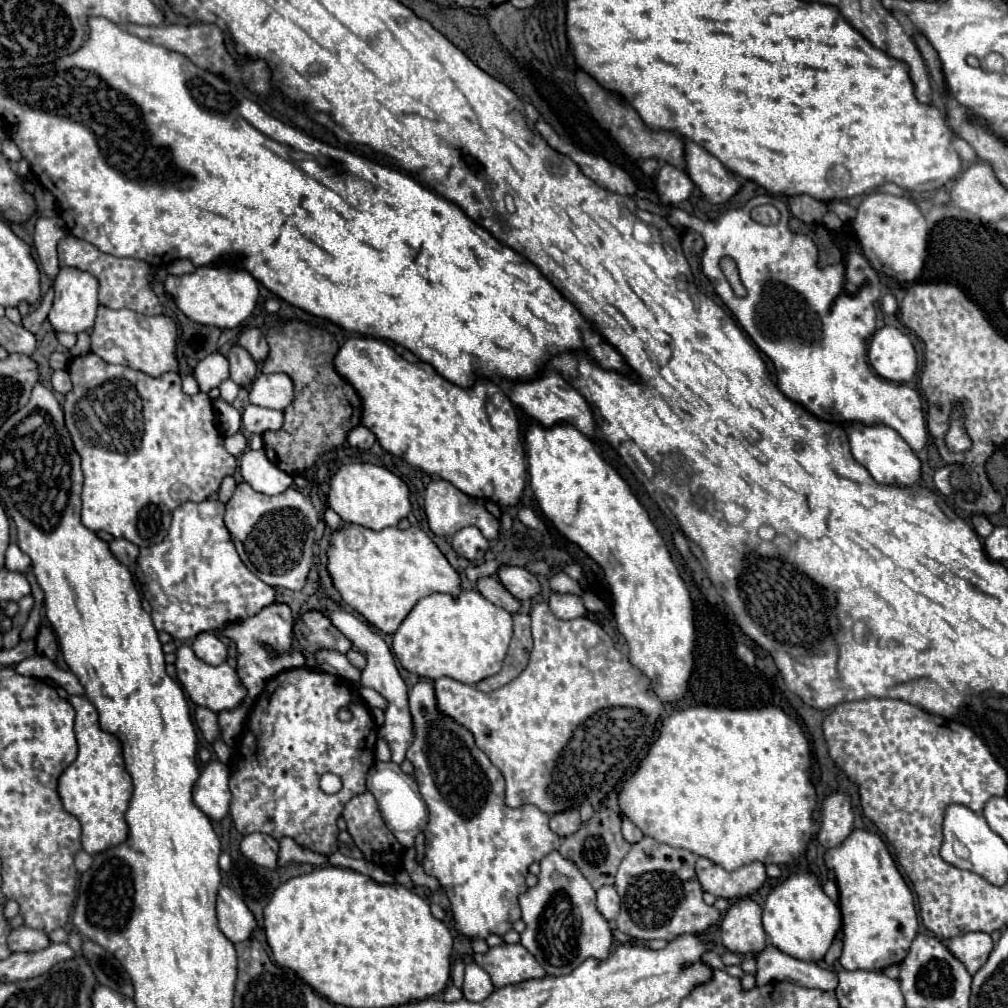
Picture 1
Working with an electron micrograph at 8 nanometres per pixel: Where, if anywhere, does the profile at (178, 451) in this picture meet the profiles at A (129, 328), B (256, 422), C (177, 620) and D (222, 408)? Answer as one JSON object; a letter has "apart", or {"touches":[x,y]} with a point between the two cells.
{"A":{"touches":[130,366]},"B":"apart","C":{"touches":[171,520]},"D":{"touches":[214,418]}}

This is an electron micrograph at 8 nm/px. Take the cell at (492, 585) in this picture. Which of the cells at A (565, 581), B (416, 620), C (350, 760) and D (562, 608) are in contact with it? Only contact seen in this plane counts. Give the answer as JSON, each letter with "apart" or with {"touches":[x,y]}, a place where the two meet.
{"A":"apart","B":{"touches":[493,602]},"C":"apart","D":"apart"}

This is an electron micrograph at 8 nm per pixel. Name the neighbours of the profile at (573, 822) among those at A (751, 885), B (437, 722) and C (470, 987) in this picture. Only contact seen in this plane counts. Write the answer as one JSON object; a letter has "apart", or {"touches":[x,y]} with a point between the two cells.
{"A":"apart","B":{"touches":[552,829]},"C":"apart"}

